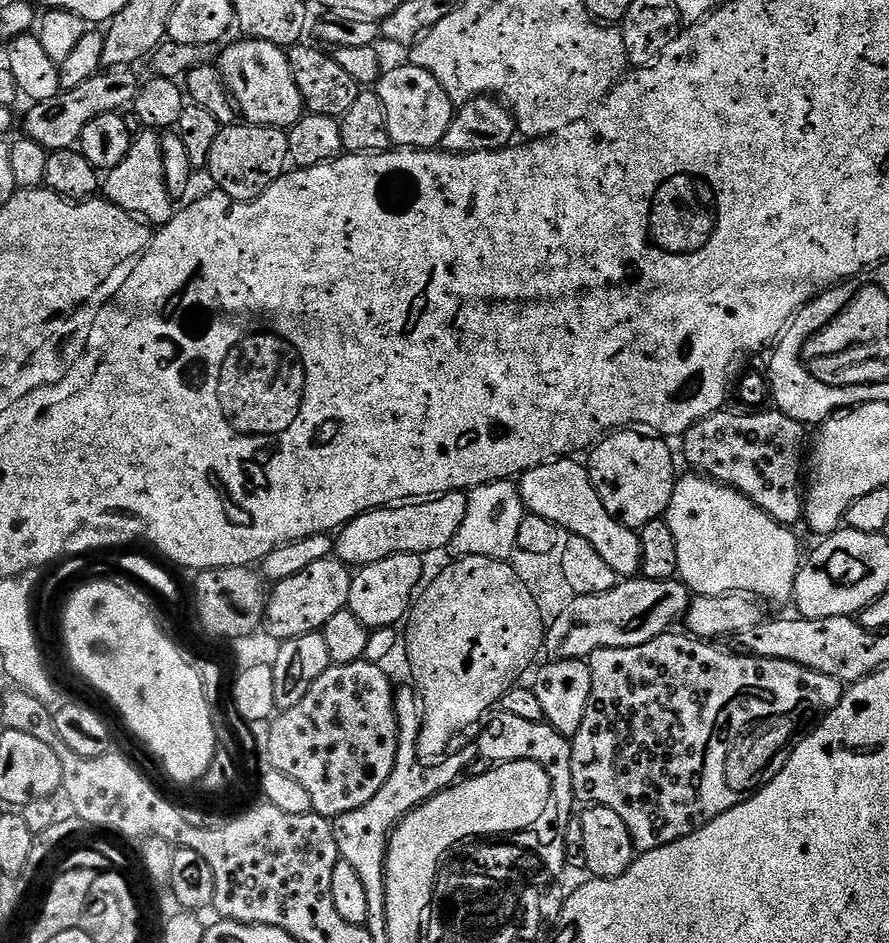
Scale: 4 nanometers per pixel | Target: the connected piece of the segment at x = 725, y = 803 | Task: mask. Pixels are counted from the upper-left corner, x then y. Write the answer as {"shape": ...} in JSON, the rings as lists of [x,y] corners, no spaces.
{"shape":[[[669,630],[662,633],[658,638],[654,638],[650,642],[646,642],[642,646],[634,646],[633,648],[599,648],[594,650],[594,654],[587,657],[590,666],[590,702],[586,702],[586,718],[582,718],[582,727],[578,730],[578,734],[571,737],[572,757],[570,758],[570,769],[573,774],[573,794],[575,799],[584,806],[599,806],[601,808],[609,808],[614,810],[614,814],[618,814],[618,818],[622,818],[622,822],[626,822],[626,830],[630,830],[630,838],[632,844],[636,847],[637,853],[649,852],[650,850],[658,850],[662,846],[666,846],[670,842],[678,842],[682,838],[686,838],[690,834],[694,834],[702,826],[706,826],[710,822],[714,822],[714,818],[718,818],[722,814],[726,814],[726,810],[730,810],[734,806],[738,806],[742,802],[746,802],[750,797],[755,796],[761,788],[764,788],[779,774],[786,766],[786,762],[790,758],[790,754],[794,754],[794,750],[802,743],[812,731],[820,725],[824,717],[829,716],[838,706],[838,702],[844,697],[846,688],[841,681],[830,678],[826,674],[818,674],[814,670],[810,670],[806,666],[798,666],[794,662],[786,662],[785,660],[763,660],[757,656],[737,656],[731,650],[716,648],[715,643],[705,642],[691,634],[683,634],[684,636],[675,636],[675,631]]]}

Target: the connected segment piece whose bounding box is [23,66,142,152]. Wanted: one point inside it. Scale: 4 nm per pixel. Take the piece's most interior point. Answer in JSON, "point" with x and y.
{"point":[57,124]}

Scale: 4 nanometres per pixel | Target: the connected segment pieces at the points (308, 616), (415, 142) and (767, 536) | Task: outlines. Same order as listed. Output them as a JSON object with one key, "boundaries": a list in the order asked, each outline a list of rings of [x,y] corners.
{"boundaries":[[[[329,558],[322,562],[313,562],[302,570],[302,574],[294,574],[294,578],[275,581],[268,598],[266,628],[272,631],[276,642],[292,640],[295,636],[320,632],[326,622],[330,622],[333,614],[345,611],[350,598],[350,586],[354,572],[349,565],[338,558]]],[[[404,62],[401,68],[389,72],[387,69],[374,91],[382,98],[382,106],[386,106],[386,126],[393,145],[413,150],[432,150],[440,145],[452,121],[454,105],[434,74]]],[[[691,474],[681,475],[674,486],[666,519],[670,531],[674,534],[674,543],[678,546],[678,579],[686,585],[689,593],[696,596],[731,596],[733,594],[751,594],[764,600],[793,599],[796,576],[800,572],[800,544],[791,527],[780,524],[770,514],[766,514],[749,496],[743,496],[738,490],[728,488],[709,480],[707,476]]]]}

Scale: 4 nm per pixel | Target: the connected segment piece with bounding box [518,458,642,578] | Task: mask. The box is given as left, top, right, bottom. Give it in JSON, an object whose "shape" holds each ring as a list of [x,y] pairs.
{"shape":[[[557,458],[551,464],[531,468],[519,477],[518,487],[525,509],[556,524],[568,536],[586,538],[617,578],[639,577],[642,566],[639,531],[615,520],[610,510],[602,506],[602,498],[598,498],[598,490],[594,490],[587,467],[578,461],[576,458]]]}

